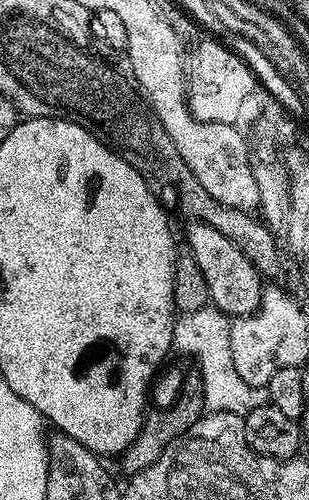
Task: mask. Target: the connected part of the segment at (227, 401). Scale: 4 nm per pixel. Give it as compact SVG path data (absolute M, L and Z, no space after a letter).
M212 306L186 312L174 323L173 348L185 356L190 356L197 363L196 371L203 382L205 407L208 411L230 412L244 418L251 410L268 404L269 394L265 388L256 388L239 378L235 362L231 358L230 323L230 317Z

